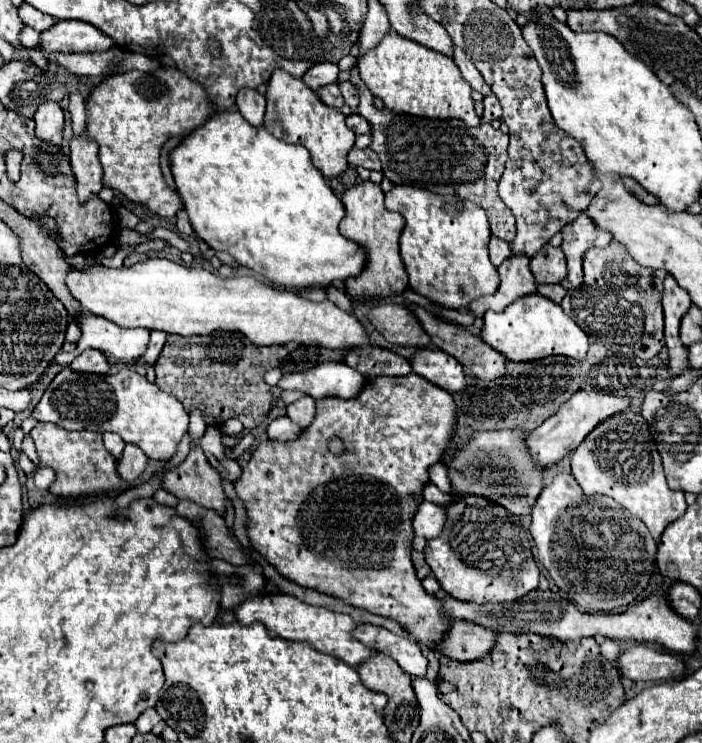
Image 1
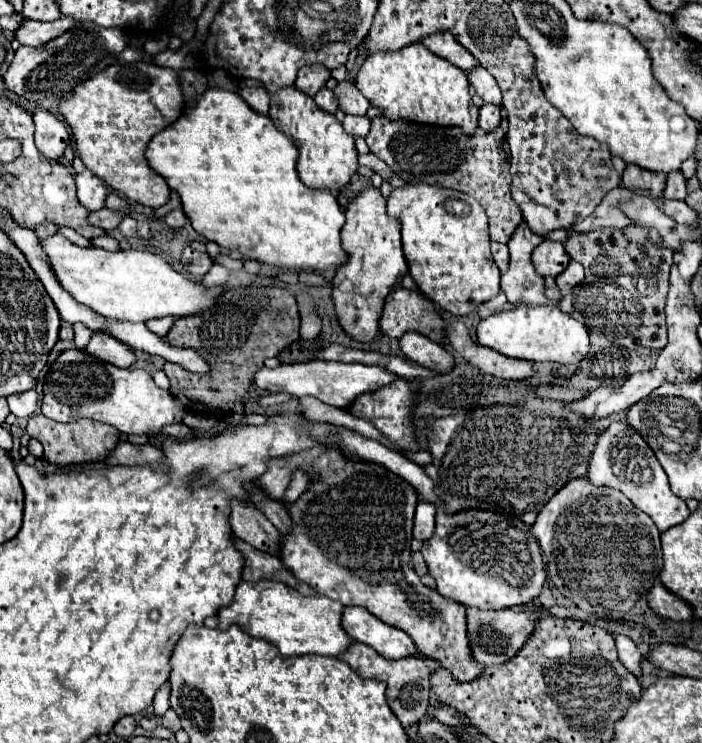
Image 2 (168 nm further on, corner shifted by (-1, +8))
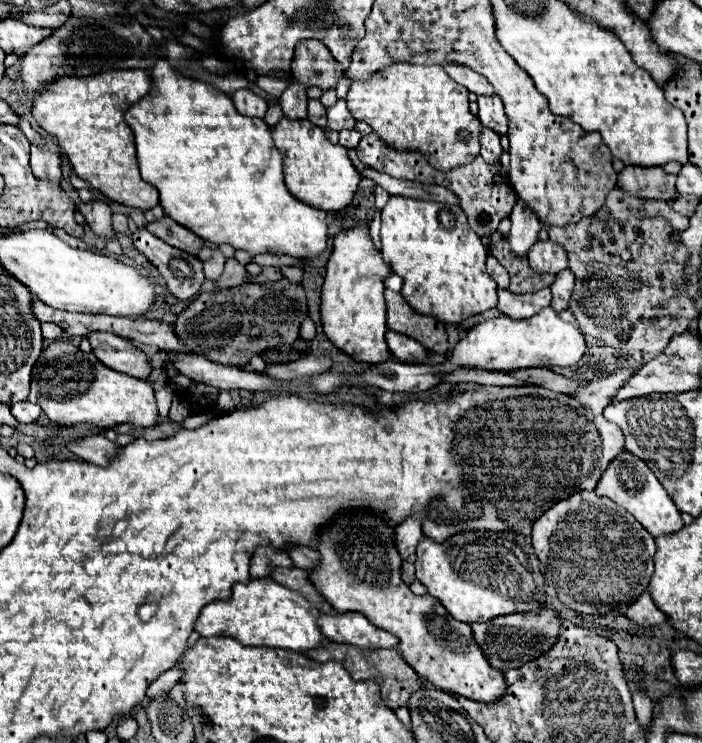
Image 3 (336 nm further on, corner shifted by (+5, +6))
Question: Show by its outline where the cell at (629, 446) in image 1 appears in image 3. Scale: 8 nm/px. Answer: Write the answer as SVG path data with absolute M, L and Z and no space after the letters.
M622 452L608 466L608 470L602 474L602 480L598 482L594 492L598 496L608 496L610 500L614 500L622 508L626 508L626 512L630 512L654 538L664 536L664 534L674 534L684 528L678 508L674 506L674 502L670 500L670 496L666 494L662 484L658 484L658 478L652 474L652 470L646 466L646 462L642 462L642 460L634 462L634 456L630 452Z

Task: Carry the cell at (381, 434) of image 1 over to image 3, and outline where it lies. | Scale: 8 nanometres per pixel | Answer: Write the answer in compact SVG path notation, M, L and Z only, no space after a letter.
M352 512L336 518L320 532L320 566L310 572L312 584L338 612L360 612L374 626L398 636L402 658L432 686L478 702L500 700L506 682L500 670L490 668L482 656L470 624L454 620L432 598L416 596L400 578L402 558L394 546L394 526L368 512Z

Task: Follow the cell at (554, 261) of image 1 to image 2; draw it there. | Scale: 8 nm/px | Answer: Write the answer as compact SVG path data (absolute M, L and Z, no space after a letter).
M548 238L532 252L532 264L542 276L558 276L570 262L568 252L560 242L552 242Z

